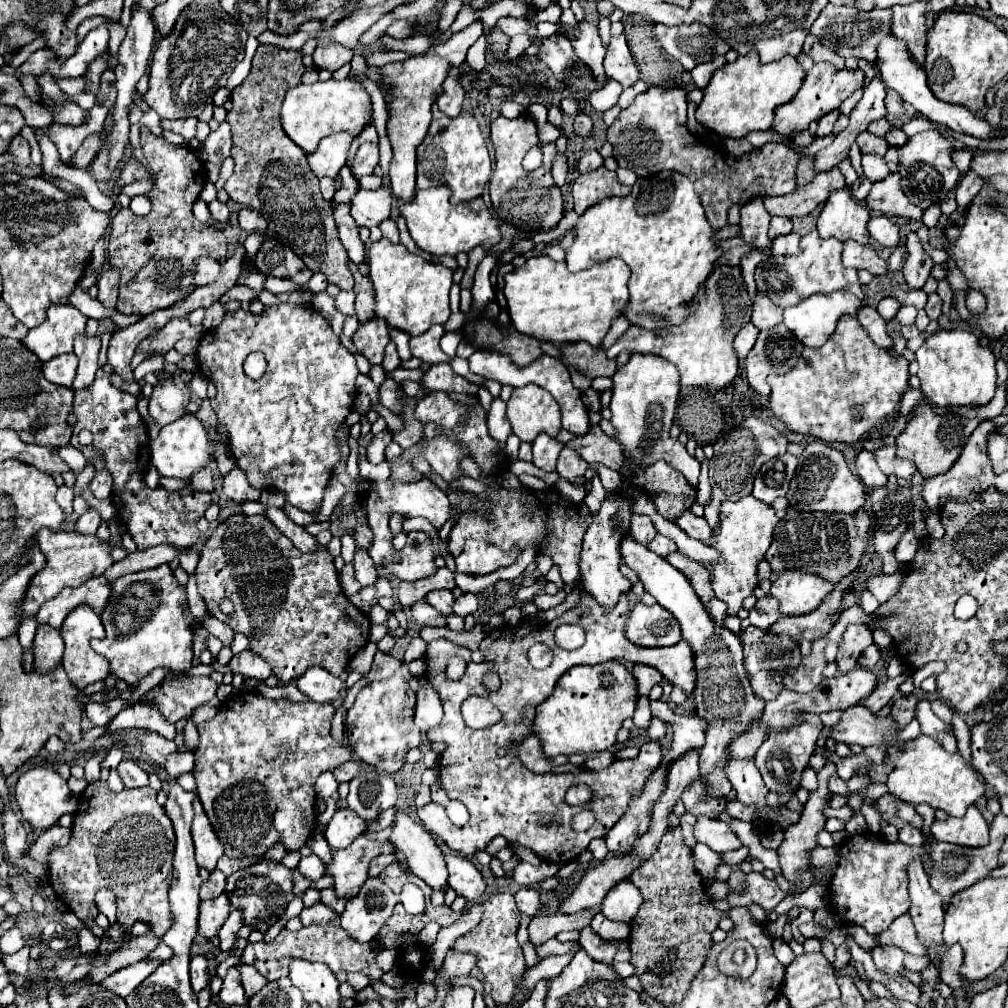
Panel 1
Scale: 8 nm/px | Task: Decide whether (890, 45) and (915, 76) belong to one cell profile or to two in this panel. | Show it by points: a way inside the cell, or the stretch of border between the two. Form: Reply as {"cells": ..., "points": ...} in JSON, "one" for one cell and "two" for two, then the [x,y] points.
{"cells":"one","points":[[896,66]]}

